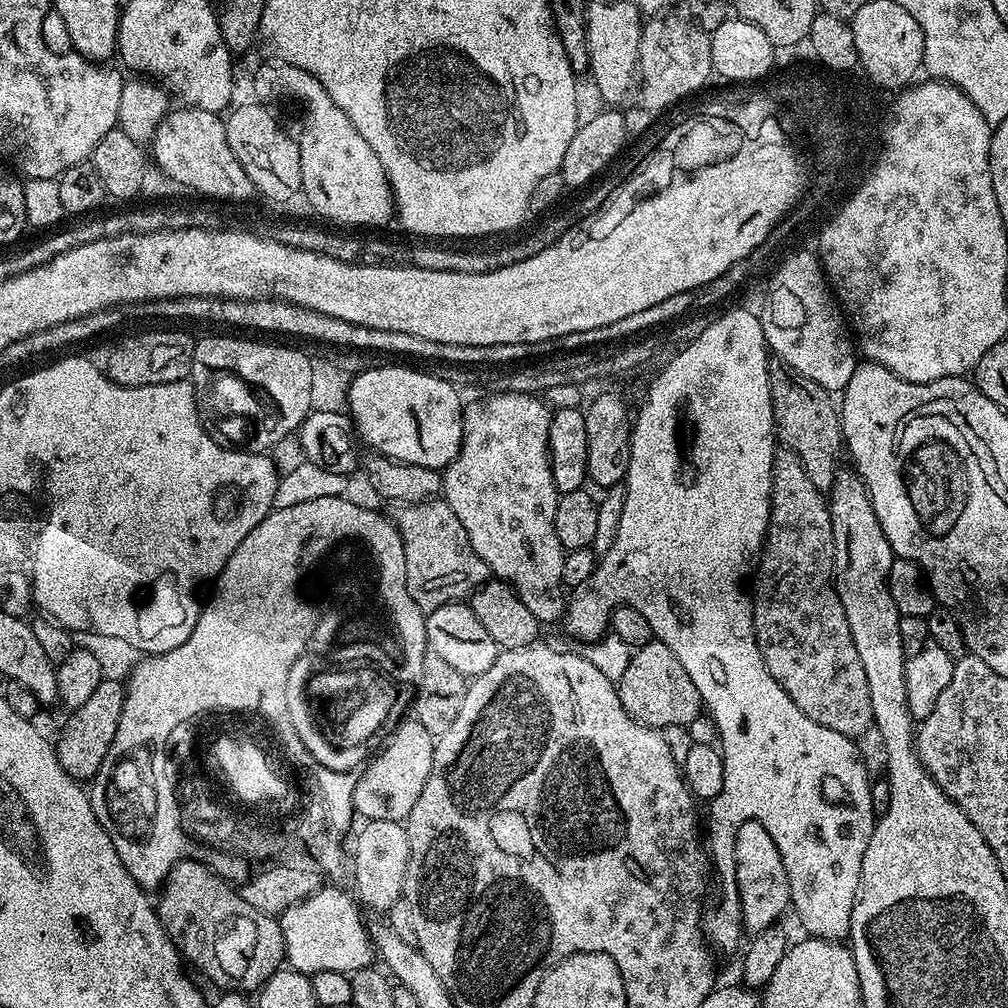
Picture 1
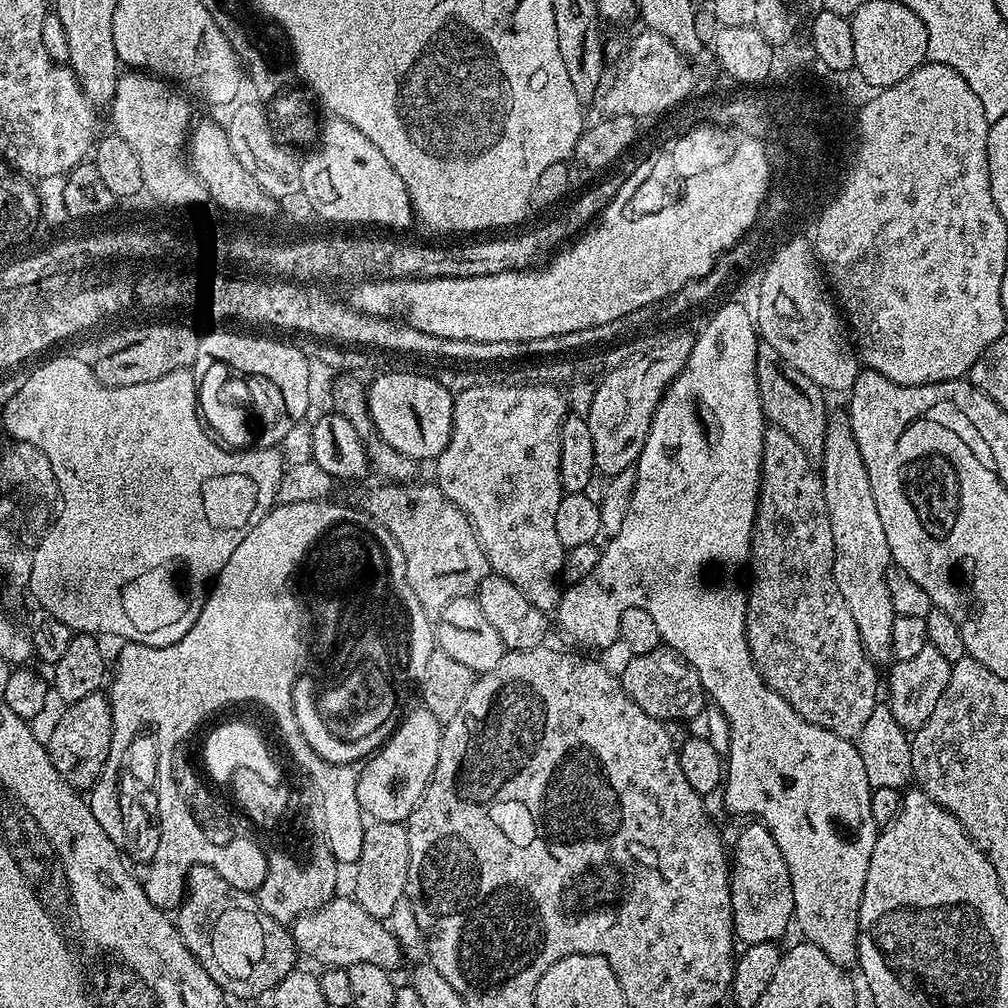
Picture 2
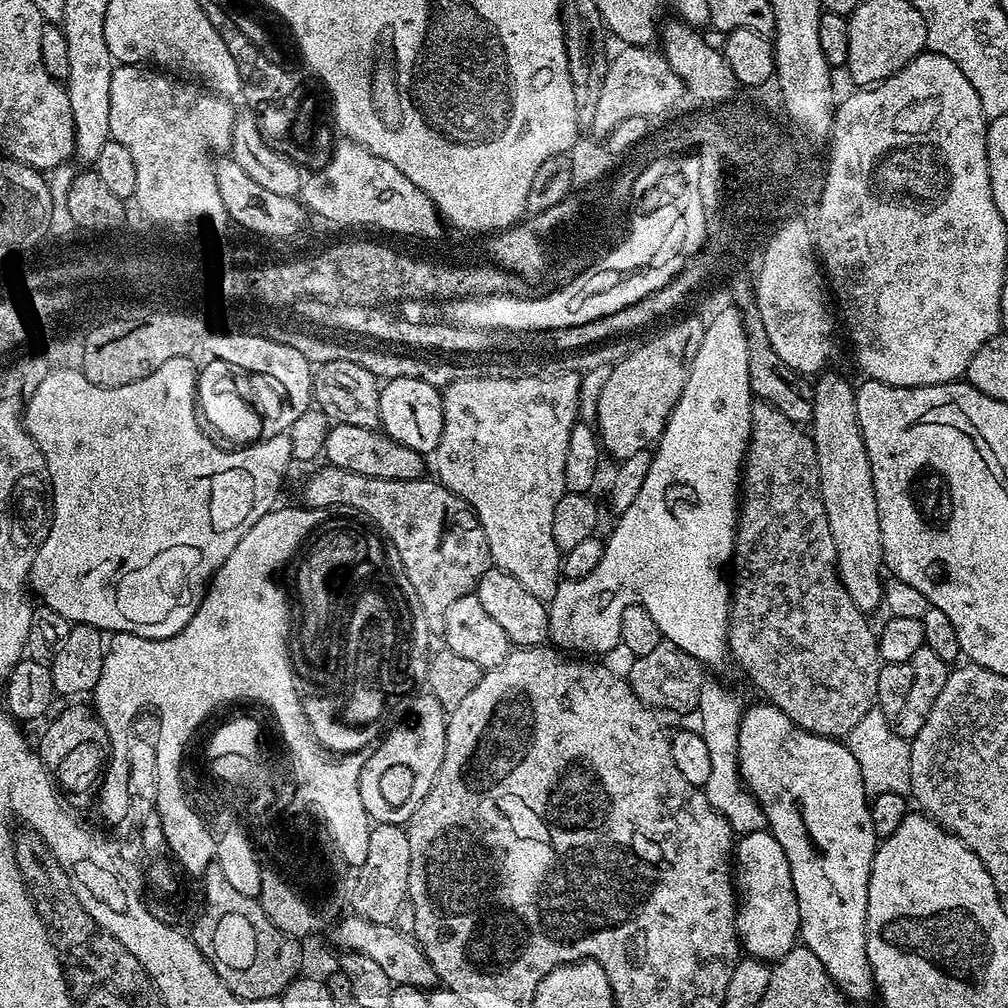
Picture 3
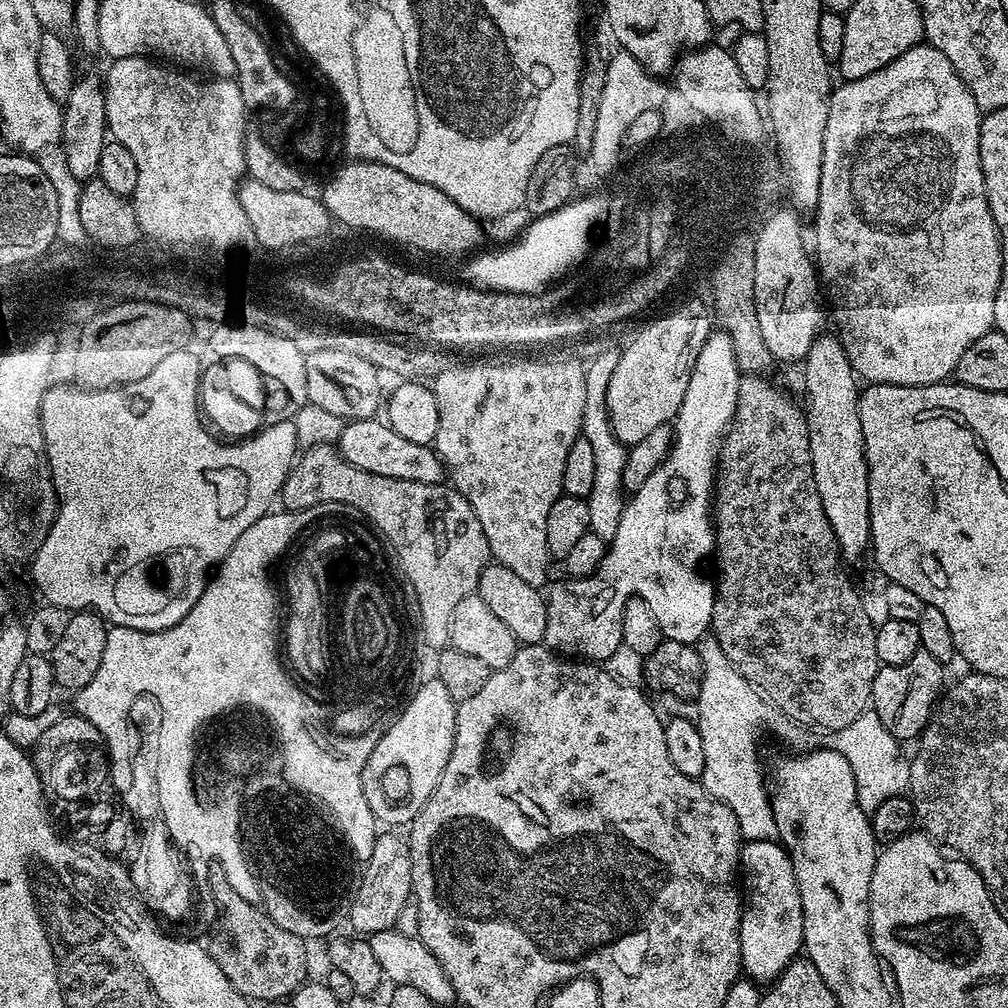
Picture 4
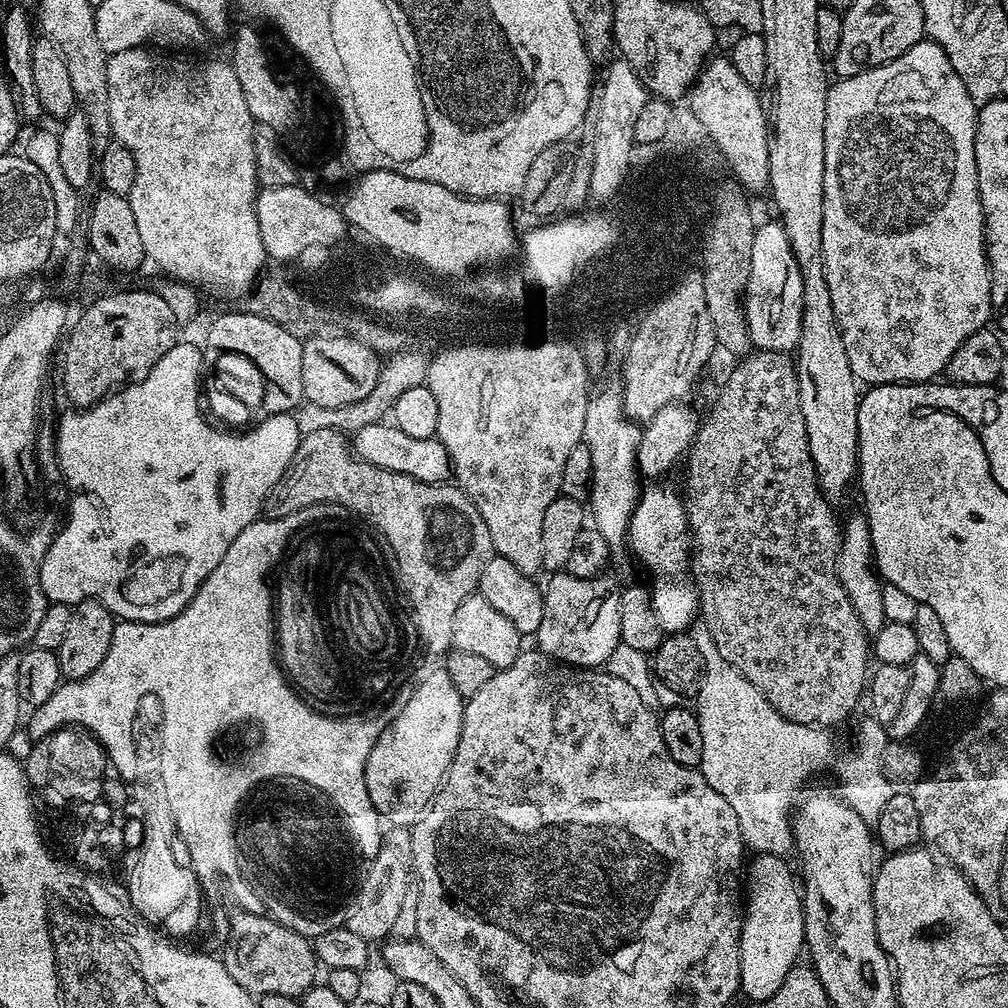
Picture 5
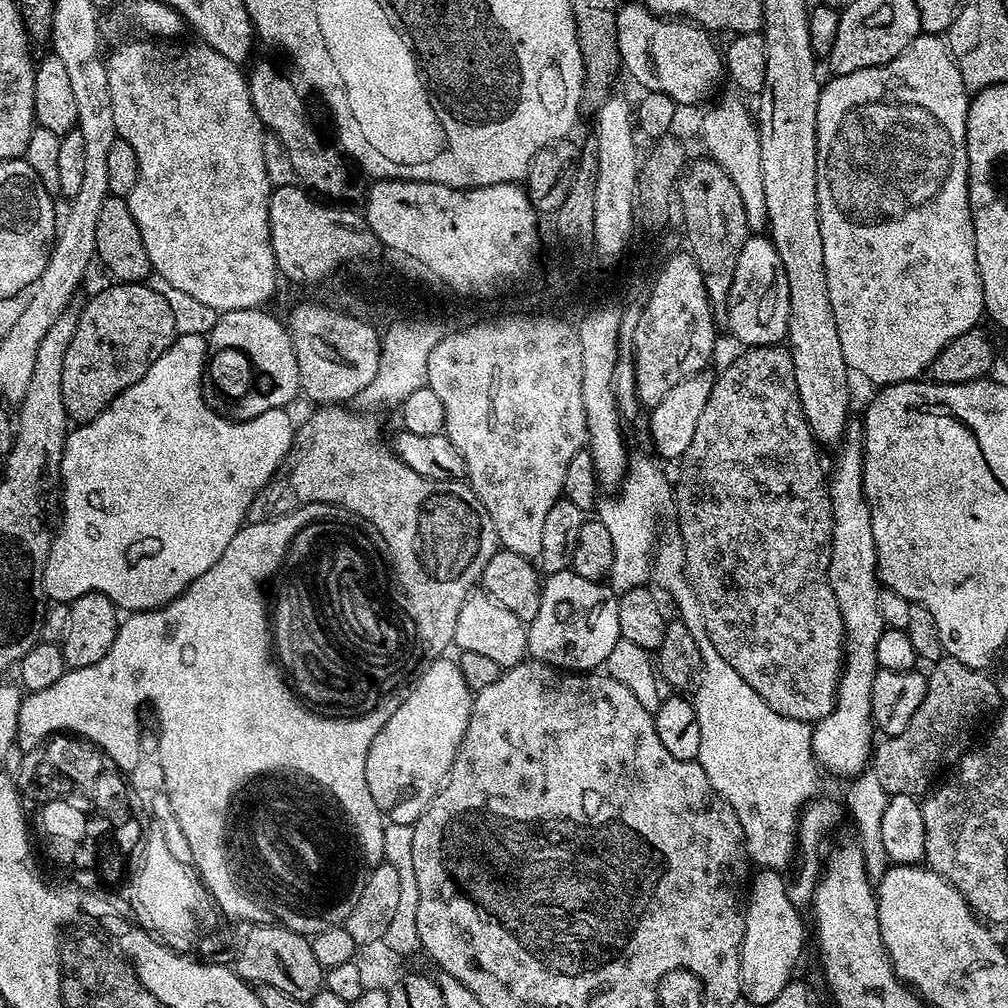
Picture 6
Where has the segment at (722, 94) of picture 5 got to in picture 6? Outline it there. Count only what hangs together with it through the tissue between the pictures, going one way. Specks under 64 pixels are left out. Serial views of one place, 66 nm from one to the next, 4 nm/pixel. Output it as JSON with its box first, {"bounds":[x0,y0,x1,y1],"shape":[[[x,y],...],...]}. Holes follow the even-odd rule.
{"bounds":[705,96,767,230],"shape":[[[728,96],[719,104],[713,103],[712,114],[705,121],[705,136],[708,145],[715,152],[718,166],[724,164],[730,173],[730,182],[738,189],[738,198],[742,198],[742,207],[746,210],[746,222],[749,229],[760,230],[767,225],[766,189],[762,183],[762,150],[760,149],[760,129],[757,121],[748,113],[748,108],[740,100]]]}

